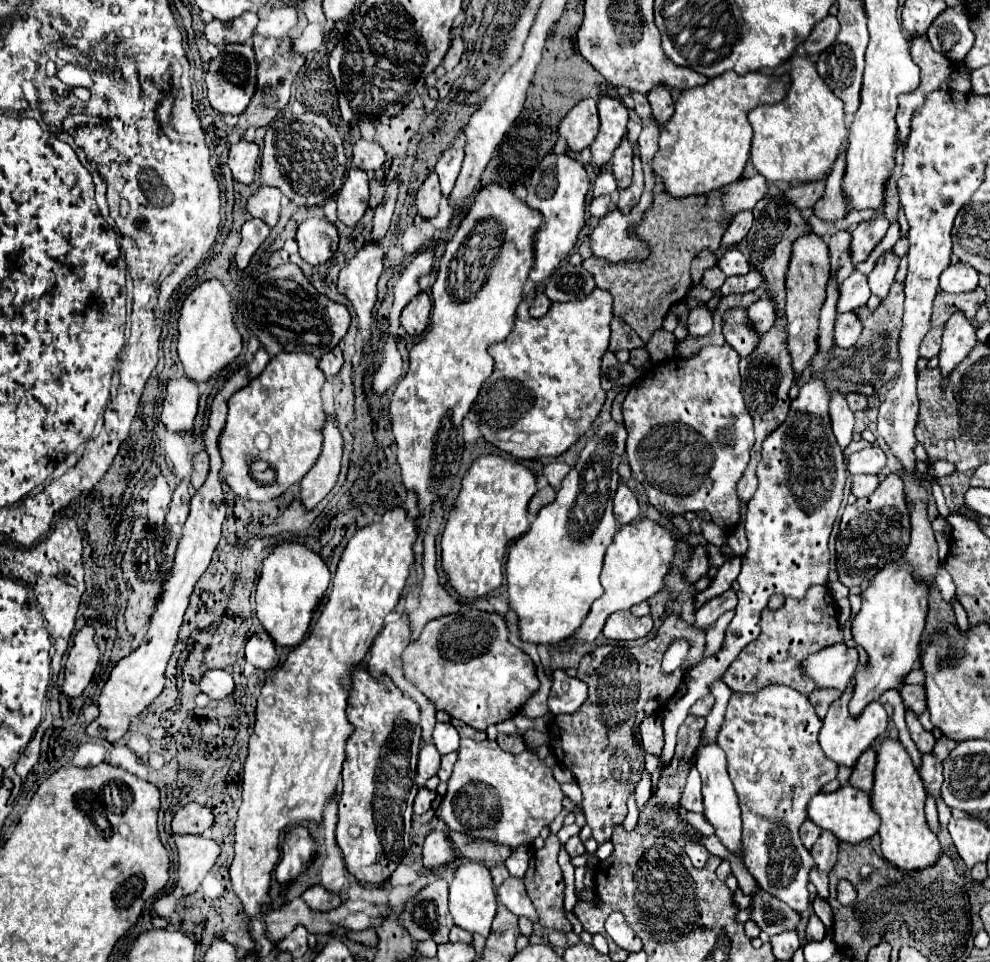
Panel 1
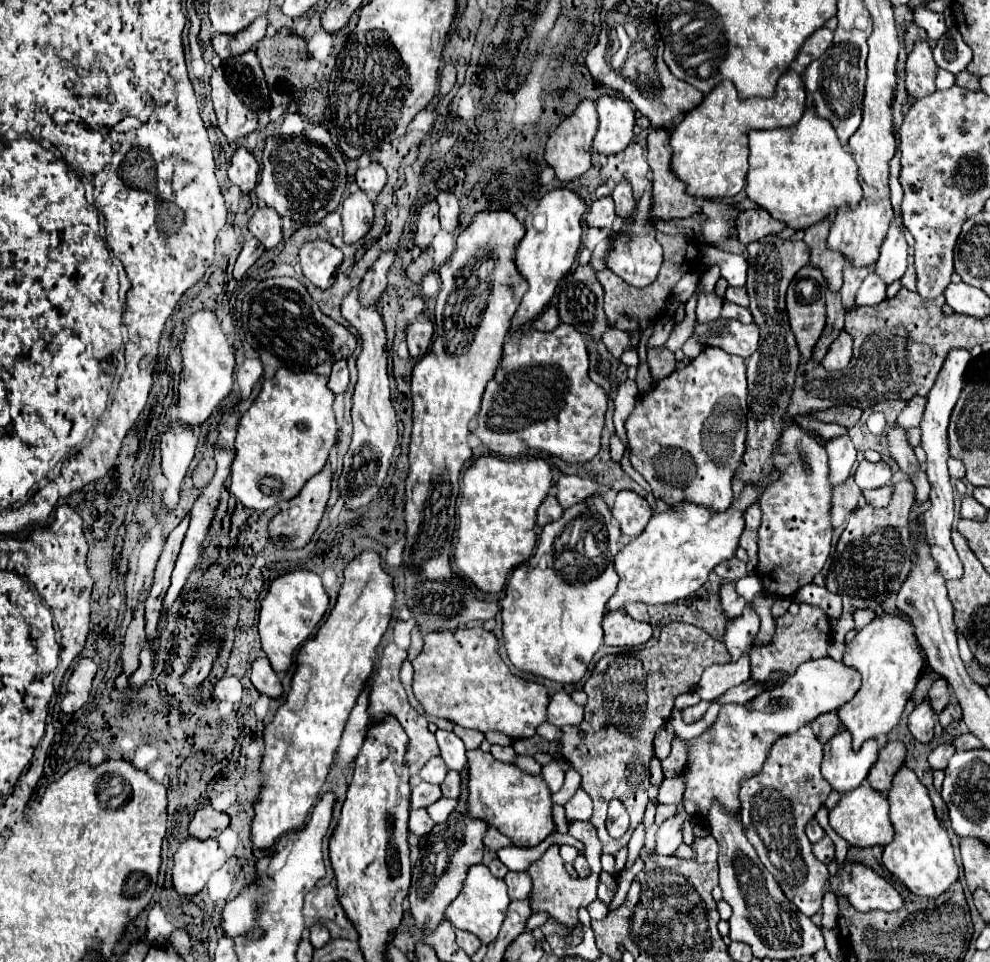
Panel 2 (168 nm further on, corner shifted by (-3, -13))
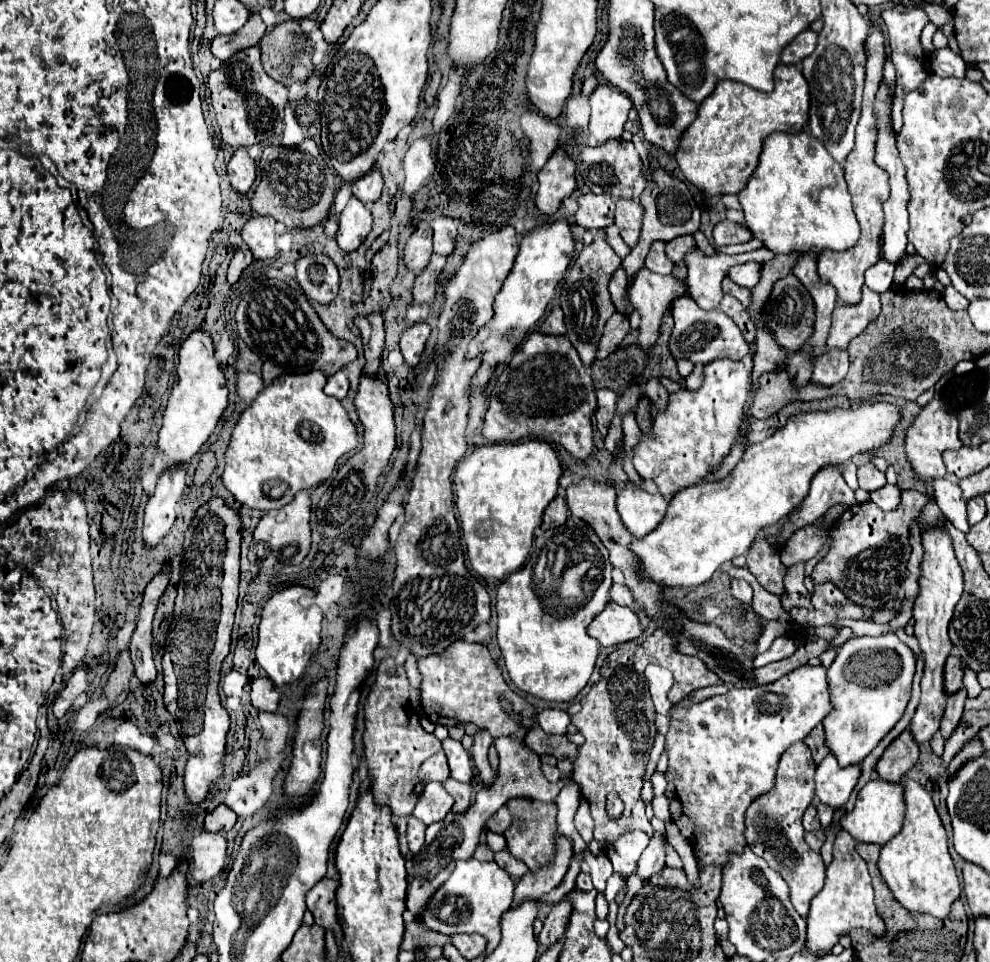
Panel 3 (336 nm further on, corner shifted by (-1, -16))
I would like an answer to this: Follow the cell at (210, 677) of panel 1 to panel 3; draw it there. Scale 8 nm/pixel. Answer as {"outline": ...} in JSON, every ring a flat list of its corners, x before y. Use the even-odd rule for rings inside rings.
{"outline":[[230,670,222,678,222,690,224,690,226,696,240,696,242,688,244,688,244,682,246,682,244,674,240,674,236,670]]}

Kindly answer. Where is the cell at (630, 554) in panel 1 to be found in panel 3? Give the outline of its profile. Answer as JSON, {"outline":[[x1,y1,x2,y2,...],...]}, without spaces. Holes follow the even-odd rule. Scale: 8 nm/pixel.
{"outline":[[860,402,850,408,832,408,828,412,808,412,792,416,772,436,748,446,742,460,726,478,718,482,700,482,676,492,660,526,648,536,636,538,632,542,632,552,640,556,640,576,658,582,664,588,704,584,704,580,708,580,724,562,746,554,764,528,790,514,808,496,810,482,822,468,838,468,856,454,874,452,886,446,894,434,894,428,900,424,900,418,900,408,888,402]]}

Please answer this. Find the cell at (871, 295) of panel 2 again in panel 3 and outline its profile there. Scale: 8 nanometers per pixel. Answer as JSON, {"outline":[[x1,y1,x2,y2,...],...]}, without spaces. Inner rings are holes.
{"outline":[[880,258,872,268,868,268,868,272,866,272,866,286,872,288,878,294,886,292,890,288,892,280,894,280,894,270,896,270,894,262,888,262,888,260]]}

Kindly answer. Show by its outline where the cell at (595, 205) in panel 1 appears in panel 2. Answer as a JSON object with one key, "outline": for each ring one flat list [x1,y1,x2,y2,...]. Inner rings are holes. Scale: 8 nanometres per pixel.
{"outline":[[602,197,602,199,596,199,586,215,586,223,590,227,600,227,600,229,610,229,612,223,616,219,616,213,614,213,614,201,612,197]]}

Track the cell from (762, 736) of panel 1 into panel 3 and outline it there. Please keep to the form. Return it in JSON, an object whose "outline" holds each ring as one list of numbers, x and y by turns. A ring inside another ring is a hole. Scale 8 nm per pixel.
{"outline":[[794,744,784,752,778,764,776,784,770,792,756,798,746,812,746,840,754,854,762,856,770,868,774,868,784,880,790,884,790,898,796,912,806,918,808,904,816,890,824,884,824,862,820,852,814,852,804,840,802,814,804,808,814,800,814,770,812,756,808,756,808,748,804,744]]}

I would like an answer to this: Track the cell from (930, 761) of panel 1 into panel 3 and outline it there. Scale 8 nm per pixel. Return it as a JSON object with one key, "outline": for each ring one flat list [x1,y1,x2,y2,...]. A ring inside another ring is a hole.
{"outline":[[958,690,952,696,948,696,948,706,946,712,942,716,942,726,940,732,944,738,950,738,950,734,956,730,960,718,962,718,962,710,964,710,964,702,966,702,966,690]]}

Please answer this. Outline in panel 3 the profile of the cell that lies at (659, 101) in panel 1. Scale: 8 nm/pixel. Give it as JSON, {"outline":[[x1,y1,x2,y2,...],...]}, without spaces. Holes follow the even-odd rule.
{"outline":[[658,168,656,172,650,174,648,186,644,188,640,200,642,200,642,206,646,210,642,234,640,234,640,240,638,240,636,248,632,248,632,252,622,260,622,268,626,270,628,284,632,282,634,274,644,266,644,258,646,258,646,254,650,250,650,244,654,240,670,242,672,238,694,234,700,228,700,210,696,208,696,202,694,202,694,196,692,196,690,188,662,168]]}

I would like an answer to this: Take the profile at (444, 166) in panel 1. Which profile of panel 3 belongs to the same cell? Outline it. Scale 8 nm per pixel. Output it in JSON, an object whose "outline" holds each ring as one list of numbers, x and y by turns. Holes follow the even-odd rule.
{"outline":[[436,216,432,220,432,228,434,228,434,254,440,256,452,254,456,244,456,234,458,234,454,220,448,216]]}

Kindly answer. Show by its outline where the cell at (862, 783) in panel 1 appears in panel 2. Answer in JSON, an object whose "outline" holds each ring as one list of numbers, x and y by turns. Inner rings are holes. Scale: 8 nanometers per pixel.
{"outline":[[898,741,886,743,886,747,882,747,878,753,878,761,872,765,872,769,866,777,866,783,878,793,886,793,890,789,894,773,902,767,904,753,906,753,906,749,902,743,898,743]]}

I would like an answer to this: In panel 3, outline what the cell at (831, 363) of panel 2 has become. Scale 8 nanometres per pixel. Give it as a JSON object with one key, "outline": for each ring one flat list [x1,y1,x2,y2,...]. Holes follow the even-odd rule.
{"outline":[[826,350,820,360,814,364,812,372,812,382,822,384,826,388,838,384,844,380,848,372,848,352,846,350]]}

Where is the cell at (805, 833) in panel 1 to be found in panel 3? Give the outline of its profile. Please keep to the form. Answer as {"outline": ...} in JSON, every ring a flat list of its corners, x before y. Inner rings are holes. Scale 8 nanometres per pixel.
{"outline":[[810,804,806,808,806,812,804,812,804,830,806,832,812,832,816,828,820,828,820,822,818,822,818,814,816,814,816,806]]}

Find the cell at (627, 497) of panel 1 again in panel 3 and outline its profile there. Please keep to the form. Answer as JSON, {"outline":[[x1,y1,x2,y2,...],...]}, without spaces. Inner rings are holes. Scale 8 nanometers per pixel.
{"outline":[[628,486,618,494,618,514,634,538,652,532,668,510,668,500,662,494,650,494,638,486]]}

